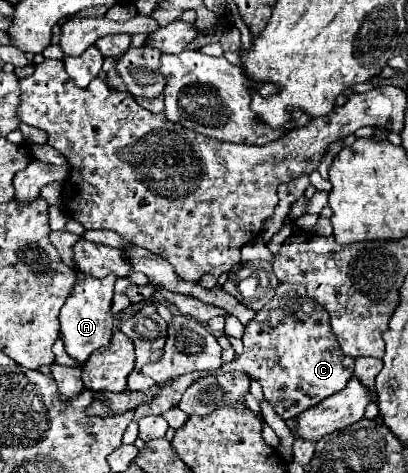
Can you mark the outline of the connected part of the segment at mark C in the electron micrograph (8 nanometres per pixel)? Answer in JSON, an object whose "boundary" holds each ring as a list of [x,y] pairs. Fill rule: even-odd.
{"boundary":[[[279,284],[273,300],[245,326],[243,344],[245,350],[237,362],[223,363],[216,372],[199,371],[193,376],[181,376],[165,386],[159,386],[159,392],[151,400],[137,406],[135,420],[149,414],[163,414],[169,406],[177,406],[187,386],[191,386],[197,378],[221,376],[237,370],[247,372],[251,380],[259,382],[273,410],[283,420],[289,420],[297,416],[297,412],[303,412],[305,408],[311,408],[327,396],[343,390],[353,376],[353,358],[341,352],[329,328],[329,314],[323,308],[317,308],[299,284]]]}

